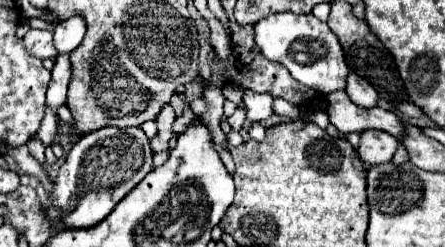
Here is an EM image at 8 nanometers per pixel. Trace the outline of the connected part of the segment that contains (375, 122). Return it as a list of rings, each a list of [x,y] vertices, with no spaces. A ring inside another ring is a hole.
[[[333,91],[329,95],[321,95],[323,109],[329,115],[329,121],[339,133],[351,133],[351,131],[367,131],[367,129],[379,129],[387,131],[393,137],[401,137],[405,127],[397,119],[395,113],[385,111],[381,107],[357,107],[345,91]]]

